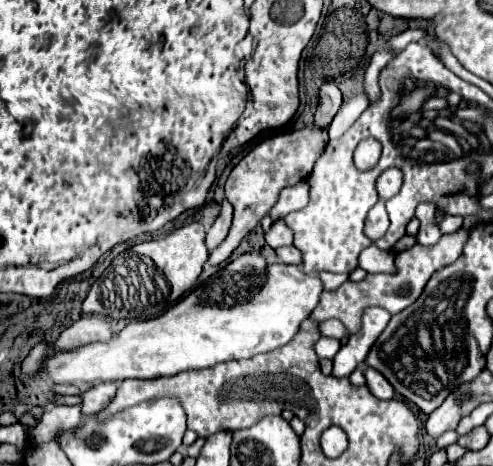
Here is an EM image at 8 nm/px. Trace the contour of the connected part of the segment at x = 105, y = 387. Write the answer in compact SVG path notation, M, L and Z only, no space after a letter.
M98 383L90 387L82 395L82 413L84 415L96 415L102 409L108 407L112 397L116 395L116 383Z

